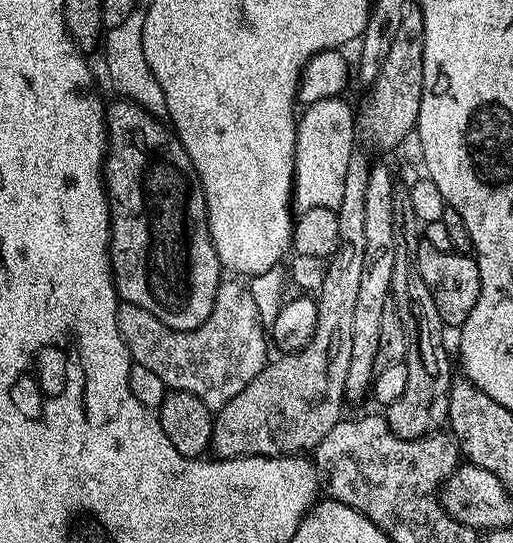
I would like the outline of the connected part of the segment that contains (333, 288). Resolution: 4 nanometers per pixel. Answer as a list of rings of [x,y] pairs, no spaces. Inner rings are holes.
[[[363,152],[352,155],[350,168],[346,168],[346,188],[342,192],[342,204],[337,208],[338,216],[338,248],[334,248],[328,257],[326,280],[322,280],[322,288],[315,291],[314,301],[318,308],[318,324],[314,328],[314,336],[300,350],[281,353],[280,358],[273,357],[268,365],[223,406],[215,411],[212,420],[211,453],[217,459],[249,458],[250,456],[266,456],[267,458],[291,458],[315,451],[317,444],[342,420],[345,413],[346,376],[350,372],[350,355],[354,345],[354,311],[358,301],[358,287],[362,280],[362,264],[366,262],[366,184],[370,161]]]

